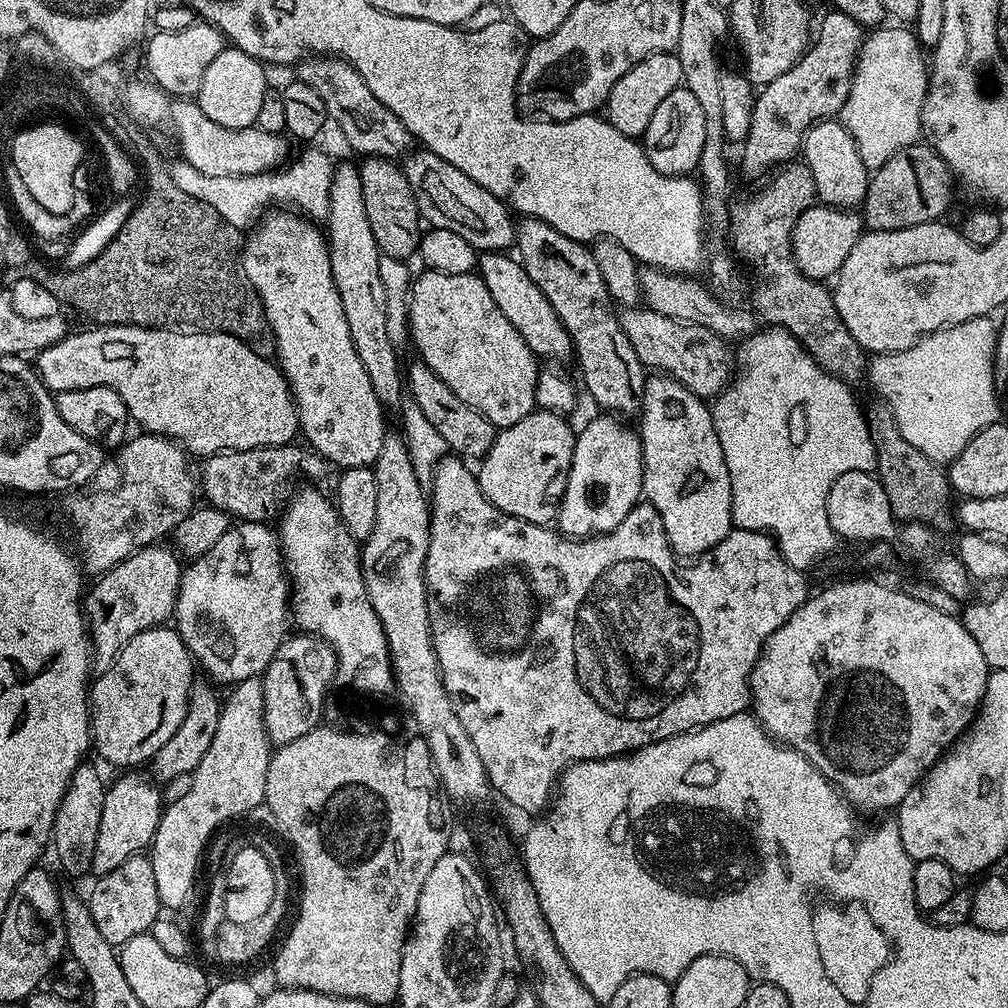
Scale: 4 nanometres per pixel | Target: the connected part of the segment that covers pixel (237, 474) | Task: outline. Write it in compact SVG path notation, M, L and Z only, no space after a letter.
M295 443L282 444L278 448L251 448L241 452L219 452L216 456L203 461L204 469L199 469L198 484L211 507L239 518L244 522L264 522L272 516L279 517L289 499L288 487L295 476L309 476L309 481L320 482L330 471L330 465L324 457L307 447L296 448Z

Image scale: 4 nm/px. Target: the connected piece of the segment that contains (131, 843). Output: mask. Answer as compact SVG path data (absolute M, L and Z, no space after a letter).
M120 774L116 781L107 785L102 802L102 822L98 822L98 840L94 842L92 872L97 877L118 870L122 862L131 856L139 856L151 845L160 821L162 803L157 785L144 776Z

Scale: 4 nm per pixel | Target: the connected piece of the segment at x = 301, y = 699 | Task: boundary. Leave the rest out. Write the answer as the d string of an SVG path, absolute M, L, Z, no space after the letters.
M292 634L280 643L276 656L262 673L264 725L273 745L289 744L294 738L302 738L302 734L310 734L310 730L318 727L326 712L324 695L334 684L335 675L336 652L322 637Z

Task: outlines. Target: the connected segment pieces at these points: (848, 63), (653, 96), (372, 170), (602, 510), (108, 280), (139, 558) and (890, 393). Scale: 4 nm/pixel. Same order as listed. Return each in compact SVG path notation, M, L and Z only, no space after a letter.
M835 10L820 20L814 39L809 43L800 61L786 74L774 78L755 93L752 117L747 139L743 141L744 157L740 164L748 172L779 169L801 155L804 135L811 124L839 117L850 94L852 73L856 70L856 56L864 43L865 29L854 18Z
M675 51L650 54L642 58L642 62L630 66L630 70L626 70L626 74L614 82L606 101L606 118L614 130L622 130L622 134L633 138L643 137L646 126L650 126L650 118L654 118L654 110L658 110L666 94L683 83L682 62L678 62Z
M369 156L358 164L362 178L362 198L366 202L366 218L370 218L370 230L374 230L374 242L378 242L381 253L395 260L407 261L408 256L415 257L420 247L422 235L422 217L420 207L414 198L414 190L410 190L410 182L406 182L403 167L395 159L387 156Z
M596 415L600 416L576 432L568 485L560 499L558 528L569 538L591 538L613 532L642 500L644 455L639 431L635 427L627 428L624 425L627 423L615 415Z
M128 132L128 140L132 140L132 148L136 148L135 159L142 165L143 179L144 176L148 179L149 192L141 200L138 200L125 225L122 226L118 234L115 234L113 241L93 261L90 261L88 265L68 268L67 270L63 270L64 272L59 272L56 268L47 268L40 261L40 258L33 258L30 262L26 262L22 266L14 266L13 268L5 267L3 269L5 282L16 284L19 280L33 280L38 287L45 288L58 303L65 304L66 307L73 308L74 311L81 312L84 316L89 316L92 322L95 322L97 325L140 324L144 328L183 326L185 329L198 332L221 332L222 334L230 334L231 336L236 336L239 340L243 340L245 344L248 344L260 356L275 357L276 341L273 339L271 328L266 326L264 304L260 301L259 294L249 285L248 281L242 275L242 249L244 247L245 237L242 235L241 229L230 226L230 222L226 222L226 218L222 218L222 214L218 214L218 210L214 210L214 206L210 206L206 202L202 202L198 198L186 194L186 190L178 183L177 177L175 180L168 173L168 168L164 165L163 158L160 157L159 147L155 143L144 144L144 140L140 140L140 136L136 136L136 132Z
M157 542L154 544L147 544L144 548L139 548L137 552L133 552L132 555L128 556L122 562L118 562L118 566L114 566L110 571L103 573L99 577L100 580L96 585L89 587L87 589L86 595L82 600L82 607L86 617L86 623L88 626L88 631L90 633L90 656L94 661L94 668L97 673L105 672L110 665L114 662L114 658L120 652L122 646L126 646L126 642L130 642L130 638L134 638L134 634L138 634L142 630L147 628L154 628L163 625L165 622L171 621L173 619L174 613L176 611L176 599L178 598L178 590L180 589L180 578L182 575L182 562L181 557L177 555L171 547L163 548L165 545L163 543Z
M991 315L970 318L970 322L958 322L949 328L923 336L914 346L897 352L873 355L866 364L866 380L872 383L879 399L892 407L898 430L906 442L916 444L932 461L941 466L951 464L952 459L984 428L1001 419L1000 404L996 401L998 385L994 379L996 362L997 321Z

